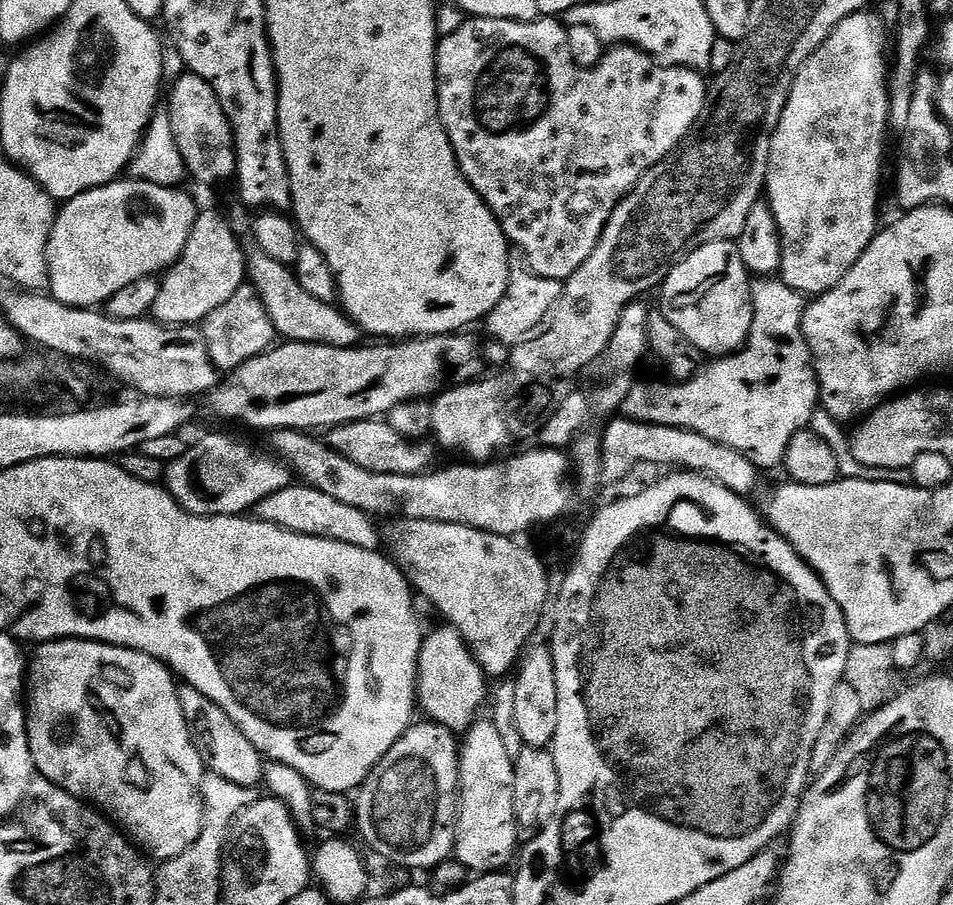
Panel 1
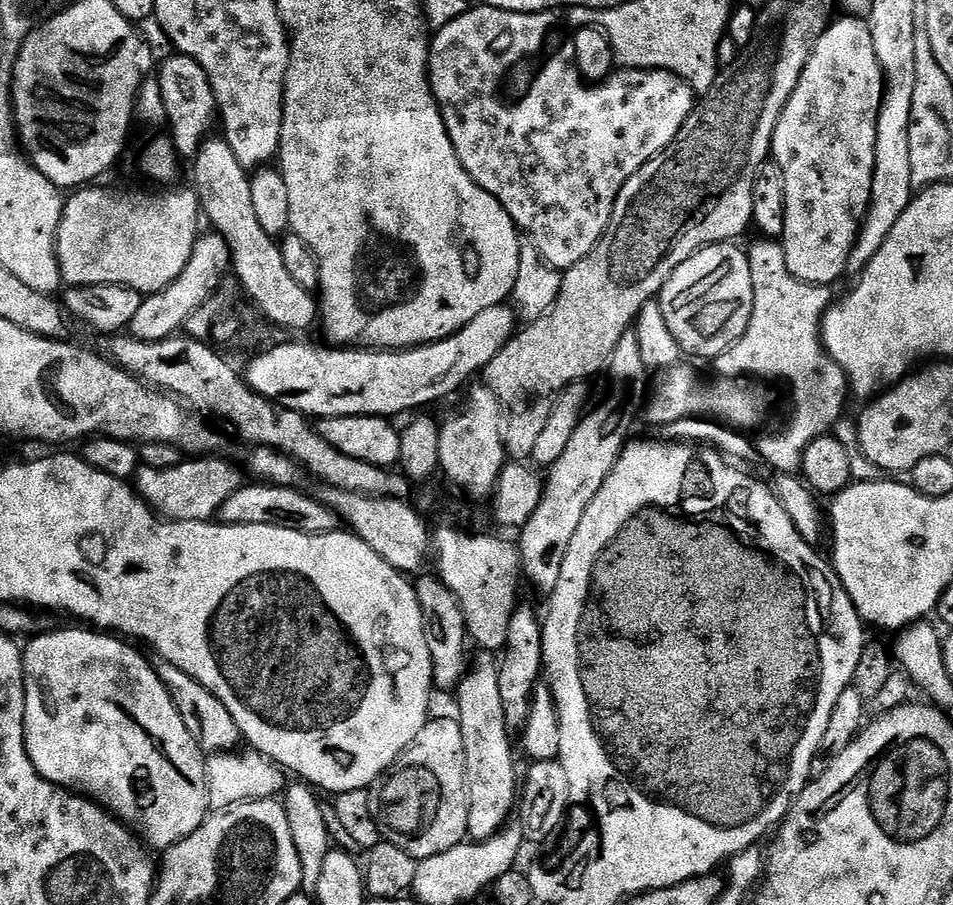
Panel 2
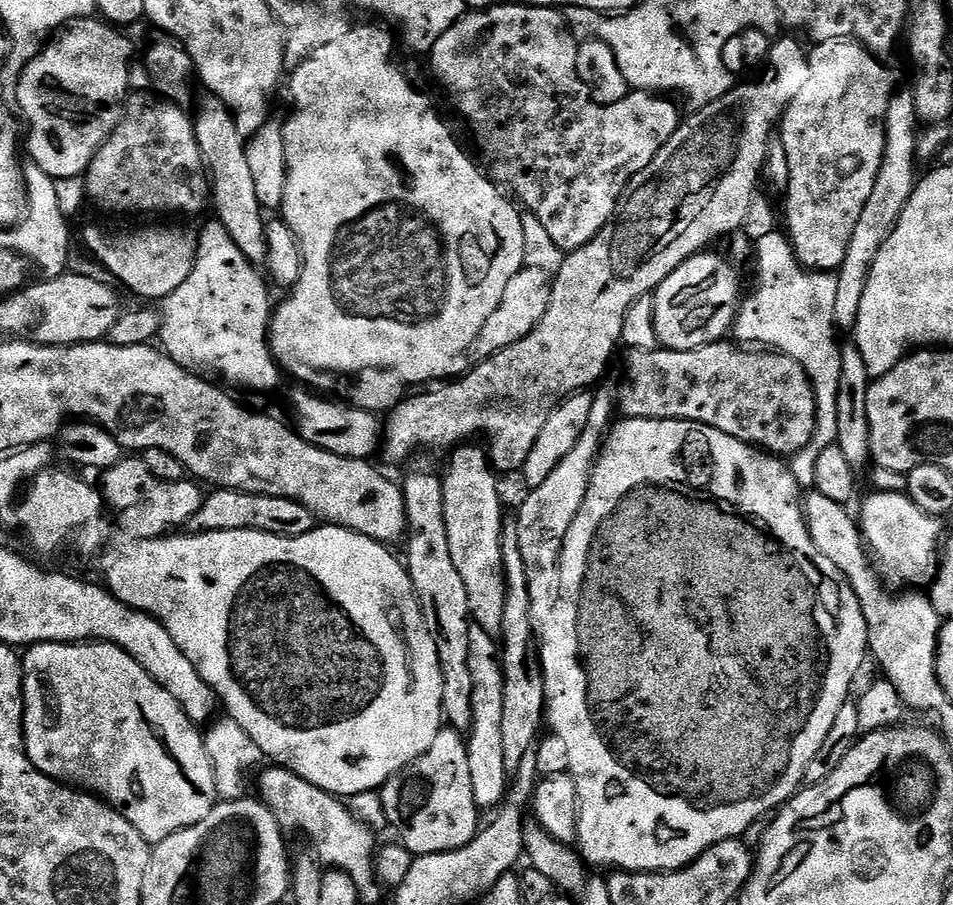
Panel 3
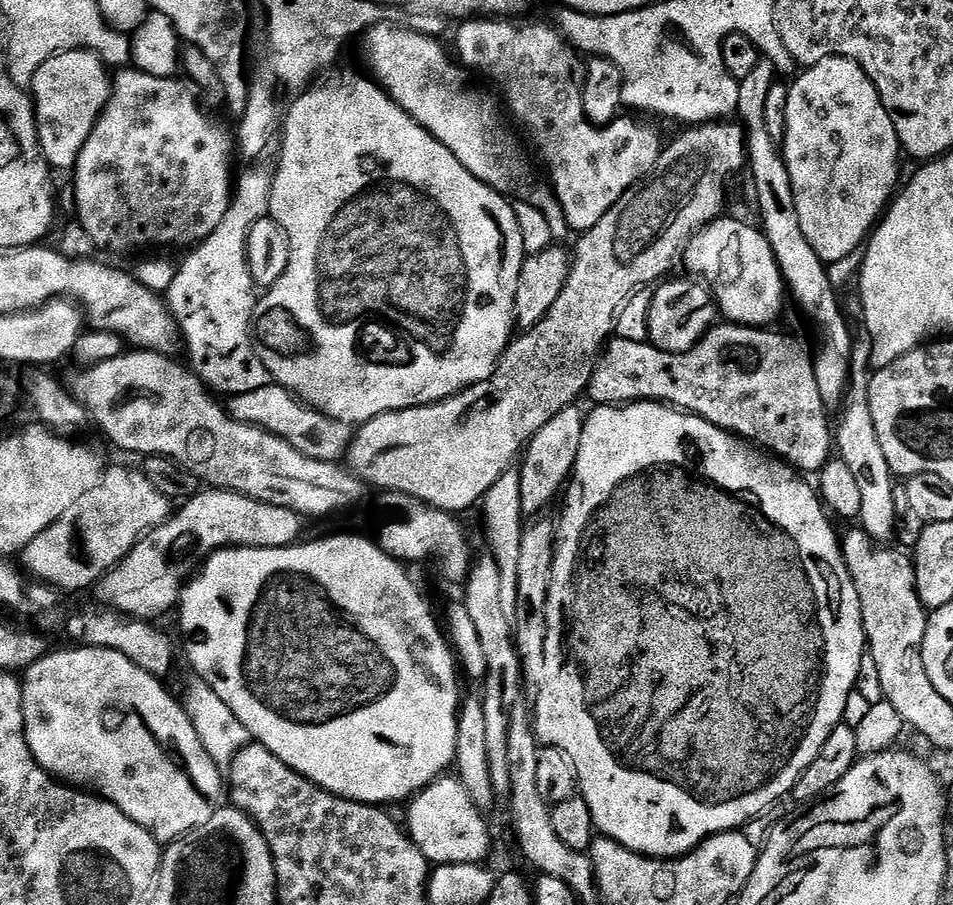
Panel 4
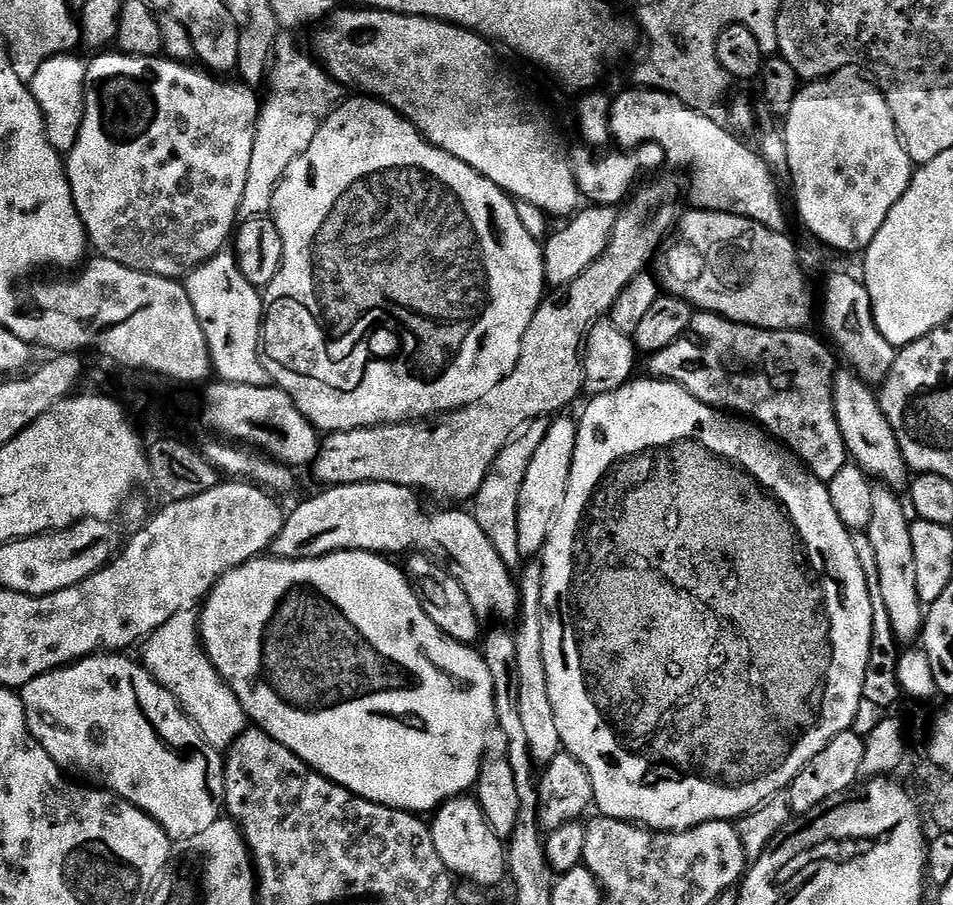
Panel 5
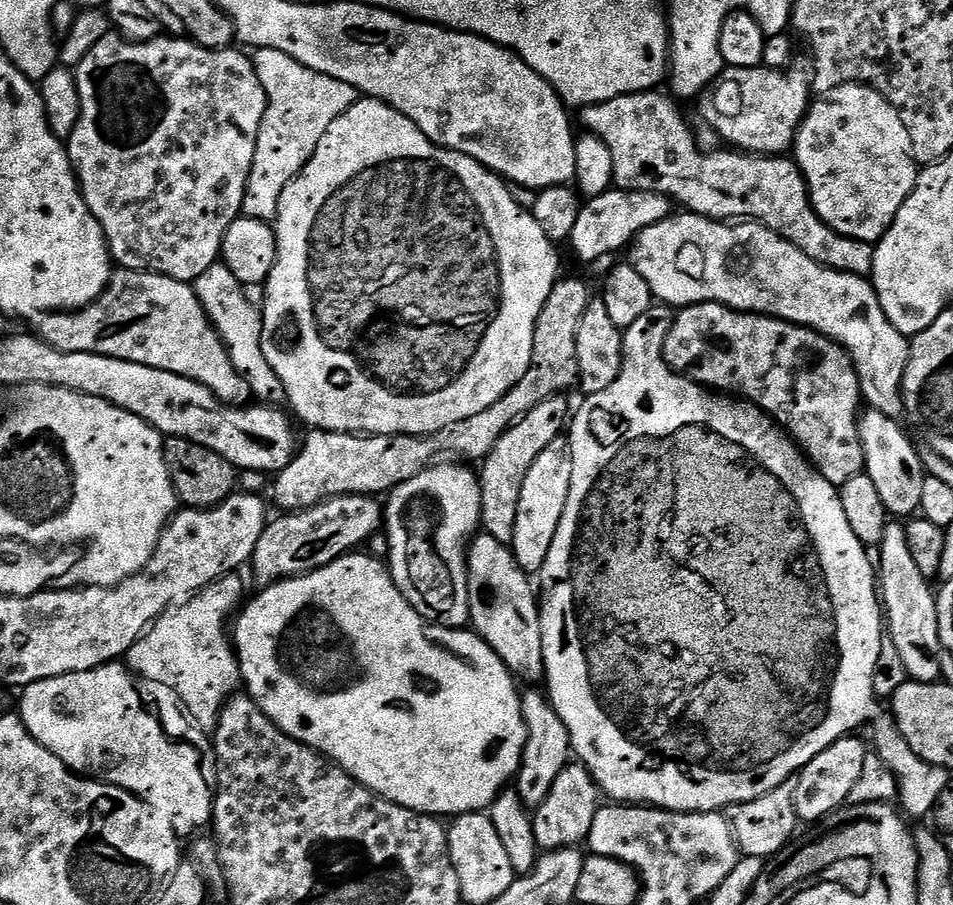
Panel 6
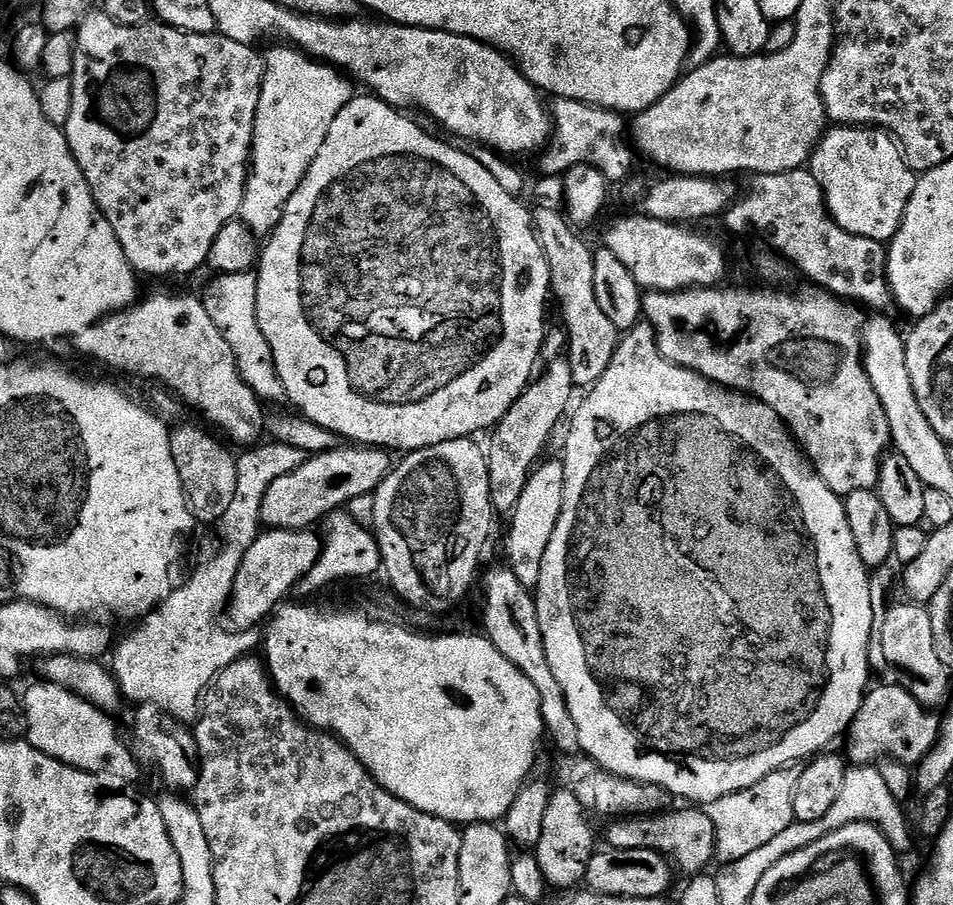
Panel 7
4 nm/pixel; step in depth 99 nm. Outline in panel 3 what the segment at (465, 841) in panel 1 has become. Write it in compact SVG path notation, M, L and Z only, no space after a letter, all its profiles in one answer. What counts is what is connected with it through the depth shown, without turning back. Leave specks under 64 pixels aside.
M474 630L470 634L470 682L472 693L472 726L466 733L470 758L470 786L474 790L474 802L481 810L499 809L510 781L506 757L502 755L502 686L504 669L500 666L497 641L490 634Z

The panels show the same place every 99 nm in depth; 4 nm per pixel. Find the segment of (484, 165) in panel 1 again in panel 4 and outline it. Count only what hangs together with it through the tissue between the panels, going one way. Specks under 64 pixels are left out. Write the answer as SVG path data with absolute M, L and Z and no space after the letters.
M468 18L468 19L465 19L463 23L461 23L464 25L462 25L461 28L458 29L456 32L456 52L454 48L454 56L455 56L455 59L459 61L459 63L463 65L465 69L471 70L471 68L473 68L474 71L481 72L481 74L484 76L492 75L493 82L496 84L500 84L501 90L504 91L505 101L503 100L503 103L506 105L506 108L507 108L506 103L508 103L509 109L507 108L507 111L510 113L510 116L511 116L510 111L512 111L513 118L516 119L517 122L520 123L522 127L524 127L524 132L526 135L529 136L530 139L532 139L532 144L534 147L536 147L536 152L538 155L540 155L541 162L544 163L546 167L548 167L549 178L547 177L547 179L550 181L550 187L552 191L555 192L556 197L558 198L558 202L560 203L560 205L562 206L562 210L566 214L566 222L568 223L569 229L571 229L573 233L583 234L590 231L590 229L592 229L594 226L598 226L598 222L602 222L602 218L606 218L606 214L622 198L622 194L626 194L628 191L630 191L630 189L633 188L633 186L635 186L636 184L639 184L640 181L643 180L644 177L647 176L648 173L651 172L653 168L655 168L656 163L658 162L658 158L660 157L660 154L662 151L662 143L660 144L660 136L658 133L655 132L654 129L651 128L650 125L643 124L643 122L640 120L631 120L631 118L627 116L628 114L621 115L619 118L612 120L611 122L609 122L609 124L605 124L603 126L597 126L595 124L591 124L590 121L588 120L588 115L586 114L586 110L582 106L582 84L581 84L581 81L578 79L578 64L576 68L576 59L578 59L578 56L577 56L577 53L574 51L572 45L569 44L568 41L565 40L564 37L560 35L559 31L557 31L557 29L553 27L551 23L548 23L549 25L548 24L516 24L516 23L520 23L520 22L517 22L515 19L512 19L512 18Z

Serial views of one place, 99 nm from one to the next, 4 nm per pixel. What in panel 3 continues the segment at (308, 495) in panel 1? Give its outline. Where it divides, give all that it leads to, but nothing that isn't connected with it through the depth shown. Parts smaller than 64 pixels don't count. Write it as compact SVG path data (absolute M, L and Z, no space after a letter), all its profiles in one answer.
M229 488L212 490L204 497L204 504L190 522L193 533L229 532L231 528L249 528L255 532L268 532L272 536L294 538L312 531L318 521L306 506L290 498L270 498L253 492L235 492Z

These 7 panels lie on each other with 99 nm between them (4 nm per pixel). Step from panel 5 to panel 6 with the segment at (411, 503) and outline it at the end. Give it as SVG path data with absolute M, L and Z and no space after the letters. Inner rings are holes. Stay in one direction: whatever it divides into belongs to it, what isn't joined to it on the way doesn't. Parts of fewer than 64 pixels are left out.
M368 494L336 496L302 512L289 512L280 514L277 520L276 517L269 519L250 561L257 582L260 586L267 586L289 576L304 576L359 549L356 548L359 544L366 543L379 528L381 531L382 504L376 500L379 499ZM480 534L473 539L468 549L468 618L471 631L483 638L502 658L502 662L517 681L529 680L529 685L536 686L544 680L544 655L542 654L542 626L540 625L540 605L534 584L529 573L523 572L518 566L516 556L511 547L498 538Z

